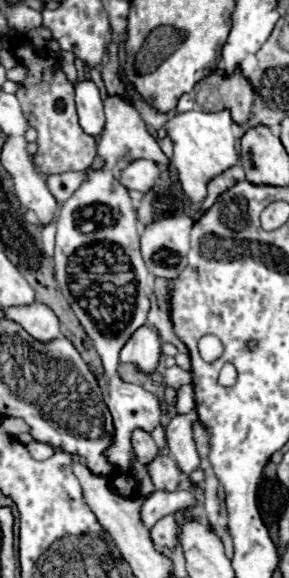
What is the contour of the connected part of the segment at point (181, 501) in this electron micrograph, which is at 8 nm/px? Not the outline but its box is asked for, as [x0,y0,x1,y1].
[141,490,197,528]

